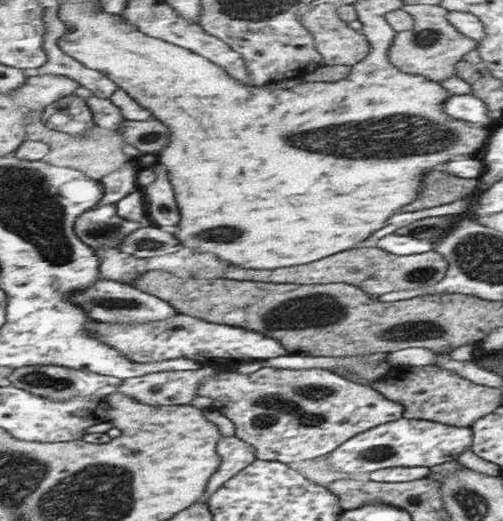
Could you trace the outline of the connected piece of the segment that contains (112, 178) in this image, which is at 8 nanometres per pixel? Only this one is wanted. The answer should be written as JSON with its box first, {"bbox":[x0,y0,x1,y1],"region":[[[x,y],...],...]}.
{"bbox":[100,162,140,205],"region":[[[128,162],[123,168],[105,175],[101,179],[102,184],[105,186],[105,196],[100,205],[117,204],[127,195],[140,189],[137,183],[139,172],[132,167],[132,163]]]}

